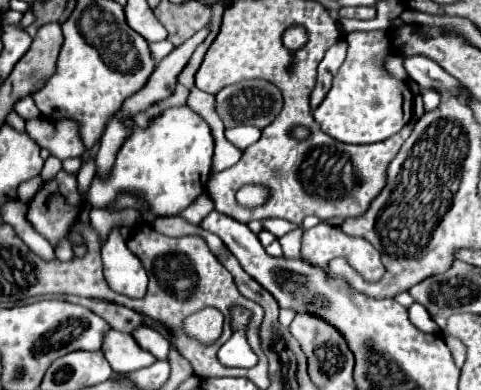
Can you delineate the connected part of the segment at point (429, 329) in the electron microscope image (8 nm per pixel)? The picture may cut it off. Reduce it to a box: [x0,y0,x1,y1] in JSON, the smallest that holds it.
[409,302,439,334]

